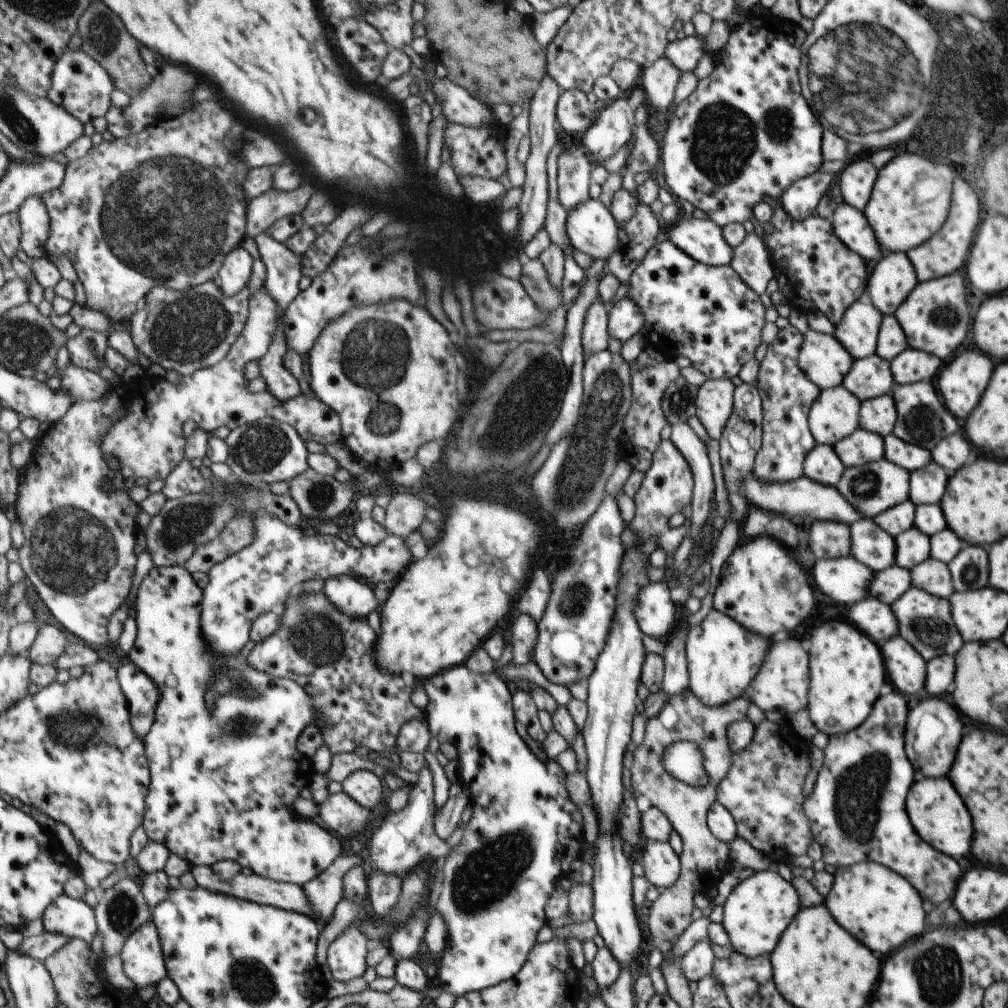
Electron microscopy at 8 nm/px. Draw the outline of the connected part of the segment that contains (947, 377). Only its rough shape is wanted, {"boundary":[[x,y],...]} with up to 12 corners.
{"boundary":[[965,350],[946,361],[935,382],[953,416],[980,401],[991,360]]}

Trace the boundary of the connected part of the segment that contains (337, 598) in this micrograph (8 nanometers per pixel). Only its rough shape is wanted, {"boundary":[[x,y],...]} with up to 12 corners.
{"boundary":[[355,575],[331,577],[323,592],[353,619],[377,606]]}

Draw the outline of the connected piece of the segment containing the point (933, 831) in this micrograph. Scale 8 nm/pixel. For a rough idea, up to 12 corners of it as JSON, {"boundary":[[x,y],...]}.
{"boundary":[[947,778],[918,779],[904,803],[921,840],[954,859],[971,818]]}

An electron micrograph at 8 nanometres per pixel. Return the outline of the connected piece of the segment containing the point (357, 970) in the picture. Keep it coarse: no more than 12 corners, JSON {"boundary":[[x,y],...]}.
{"boundary":[[357,919],[329,946],[335,980],[365,972],[364,933]]}

